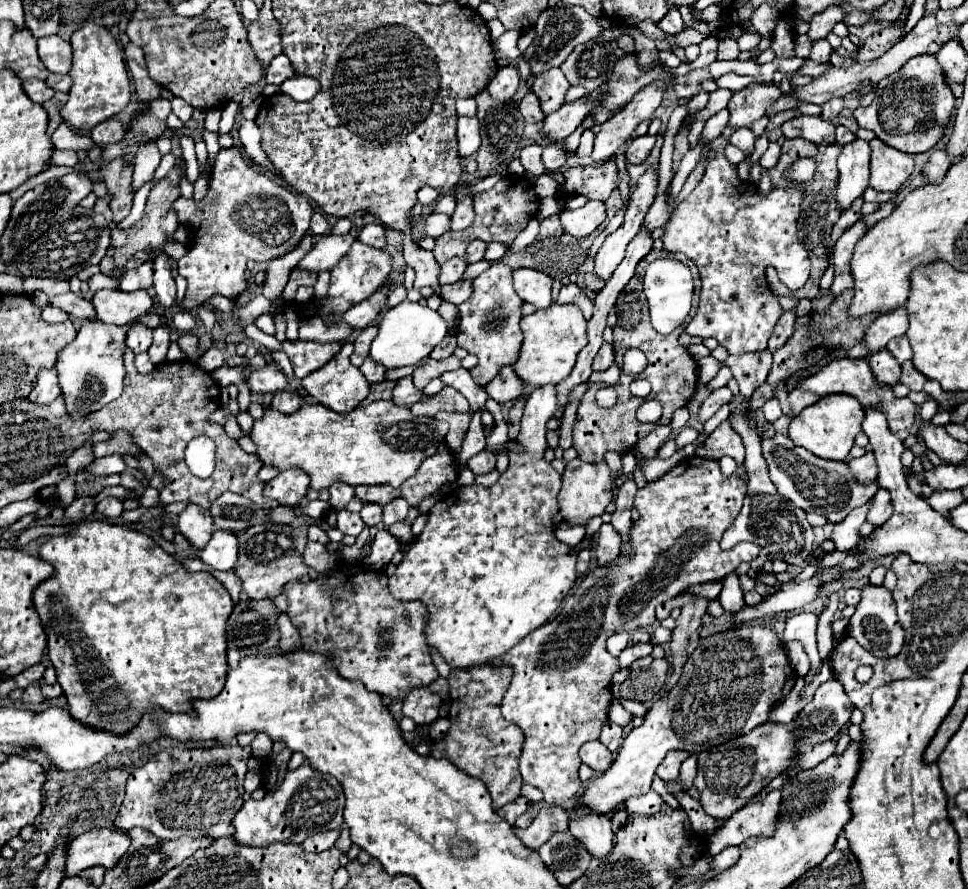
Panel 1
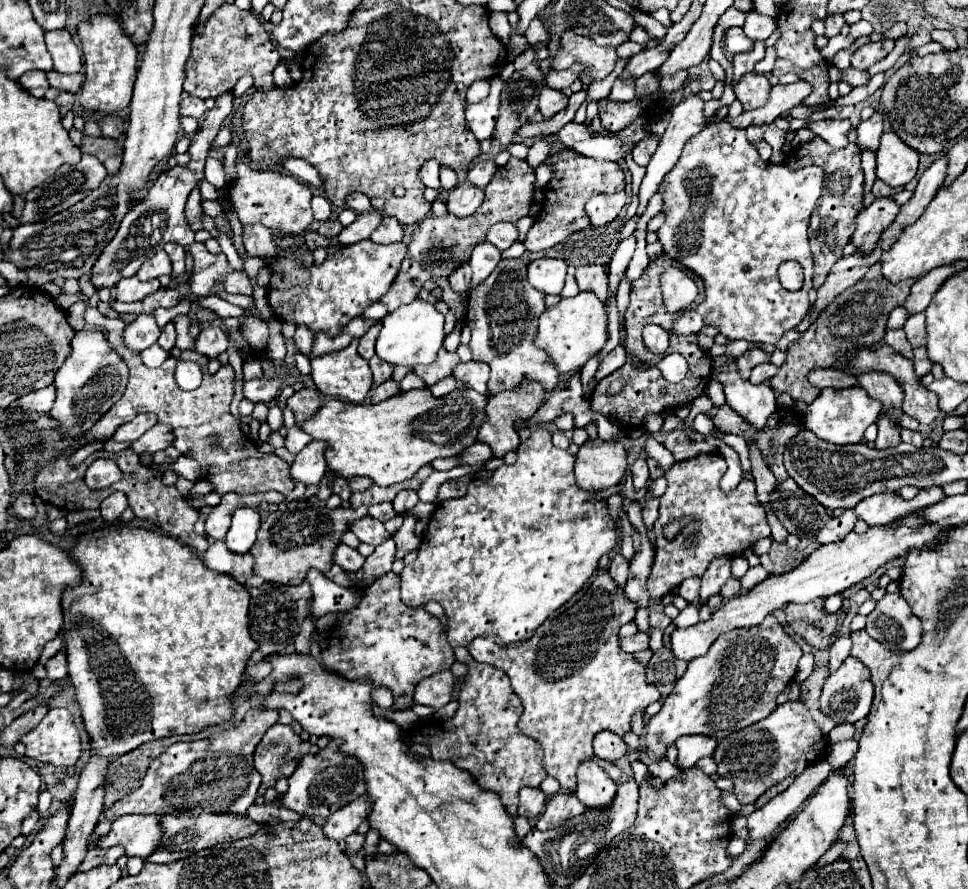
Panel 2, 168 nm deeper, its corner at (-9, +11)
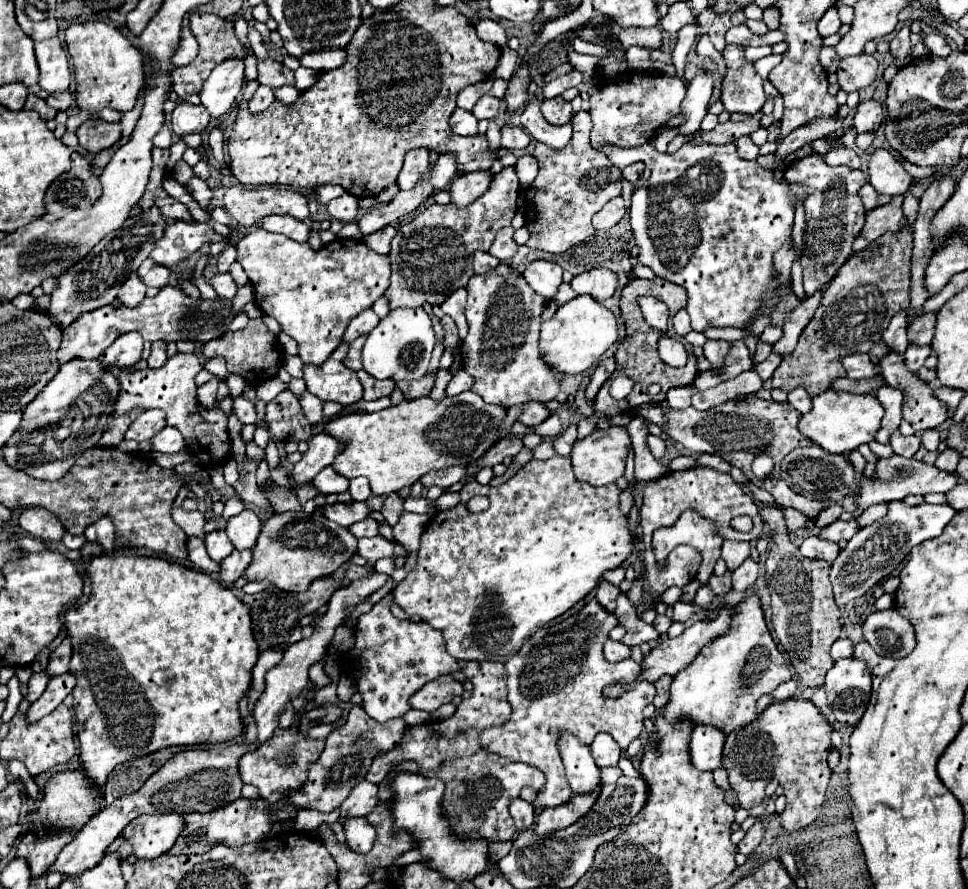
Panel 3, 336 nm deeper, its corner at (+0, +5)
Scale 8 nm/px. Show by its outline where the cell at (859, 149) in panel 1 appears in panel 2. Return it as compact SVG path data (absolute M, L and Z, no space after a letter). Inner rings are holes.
M878 110L868 120L862 120L856 128L858 146L862 150L878 150L880 136L882 136L882 126L884 126L884 114L878 112Z

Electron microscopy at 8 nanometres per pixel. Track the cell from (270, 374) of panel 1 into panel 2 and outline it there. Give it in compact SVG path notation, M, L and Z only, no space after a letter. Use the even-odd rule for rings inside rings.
M258 378L244 382L244 398L258 404L258 402L272 402L278 396L282 380L278 378Z

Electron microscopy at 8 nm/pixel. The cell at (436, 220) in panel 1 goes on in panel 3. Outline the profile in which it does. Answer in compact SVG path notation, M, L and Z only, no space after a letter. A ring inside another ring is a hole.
M473 172L473 174L461 174L451 182L449 194L451 194L451 204L453 206L469 206L471 202L475 202L475 198L479 198L491 182L491 172Z

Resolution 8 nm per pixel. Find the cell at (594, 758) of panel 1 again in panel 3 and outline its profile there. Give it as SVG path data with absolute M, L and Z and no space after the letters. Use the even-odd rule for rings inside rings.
M597 734L593 744L589 746L591 748L591 754L593 754L593 760L599 768L605 768L605 766L617 766L619 758L621 758L621 748L617 746L617 742L609 736L609 734Z

